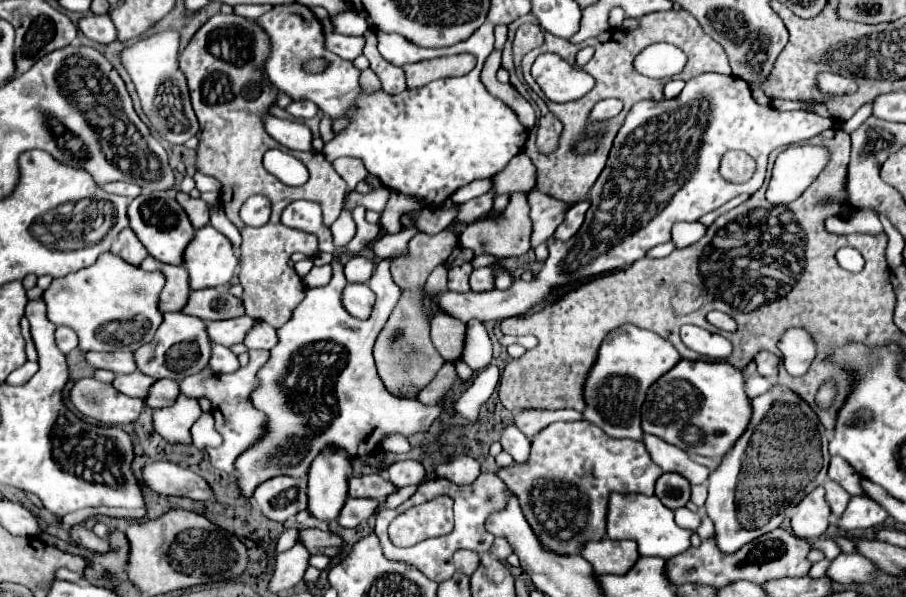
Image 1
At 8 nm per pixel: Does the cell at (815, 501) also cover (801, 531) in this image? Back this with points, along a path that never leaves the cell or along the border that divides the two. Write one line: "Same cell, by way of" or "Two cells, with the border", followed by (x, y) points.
Same cell, by way of (815, 515)

